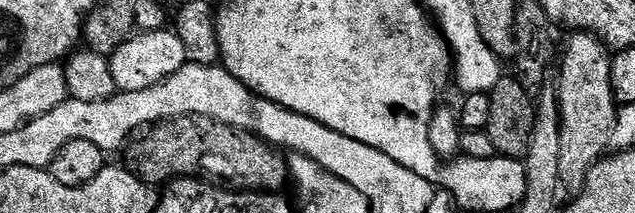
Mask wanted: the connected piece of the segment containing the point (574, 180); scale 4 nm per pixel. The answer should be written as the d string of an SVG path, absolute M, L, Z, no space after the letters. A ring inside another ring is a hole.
M580 31L571 34L570 44L565 44L560 55L560 67L562 63L562 77L556 86L558 96L558 112L562 128L560 129L560 177L564 181L567 192L578 193L586 185L588 173L598 160L603 158L611 150L610 138L618 124L619 104L612 93L612 55L602 40L588 31Z

